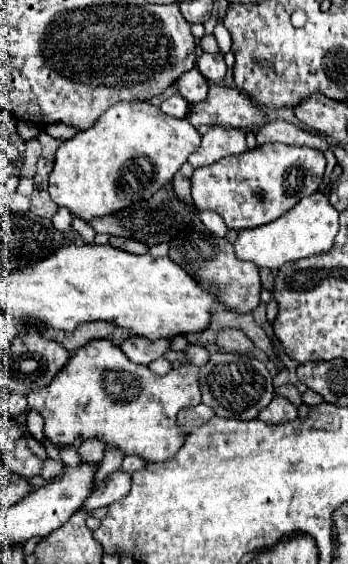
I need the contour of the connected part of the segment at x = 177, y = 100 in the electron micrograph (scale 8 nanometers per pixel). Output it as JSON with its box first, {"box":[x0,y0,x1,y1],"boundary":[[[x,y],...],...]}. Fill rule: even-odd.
{"box":[160,93,188,119],"boundary":[[[174,93],[172,97],[168,97],[168,99],[160,105],[160,109],[162,109],[166,115],[170,115],[170,117],[184,119],[186,113],[188,113],[188,103],[186,103],[178,93]]]}

